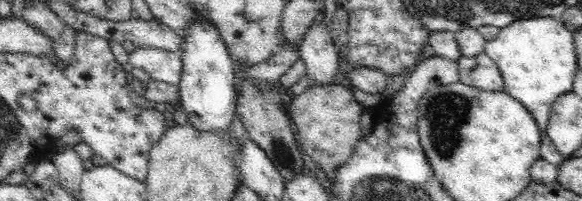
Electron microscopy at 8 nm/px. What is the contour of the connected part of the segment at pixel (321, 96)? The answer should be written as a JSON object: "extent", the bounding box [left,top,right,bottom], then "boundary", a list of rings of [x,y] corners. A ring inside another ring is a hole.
{"extent":[287,84,369,183],"boundary":[[[339,84],[328,88],[309,87],[303,94],[291,96],[287,102],[287,111],[296,127],[298,140],[303,143],[307,155],[315,160],[334,183],[338,168],[353,154],[354,146],[362,136],[360,117],[366,110],[369,109],[358,103],[353,94]]]}

